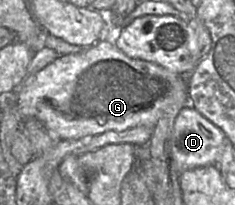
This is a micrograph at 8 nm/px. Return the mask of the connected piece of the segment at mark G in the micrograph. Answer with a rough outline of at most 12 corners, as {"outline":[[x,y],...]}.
{"outline":[[100,40],[18,90],[57,141],[154,129],[184,76]]}

